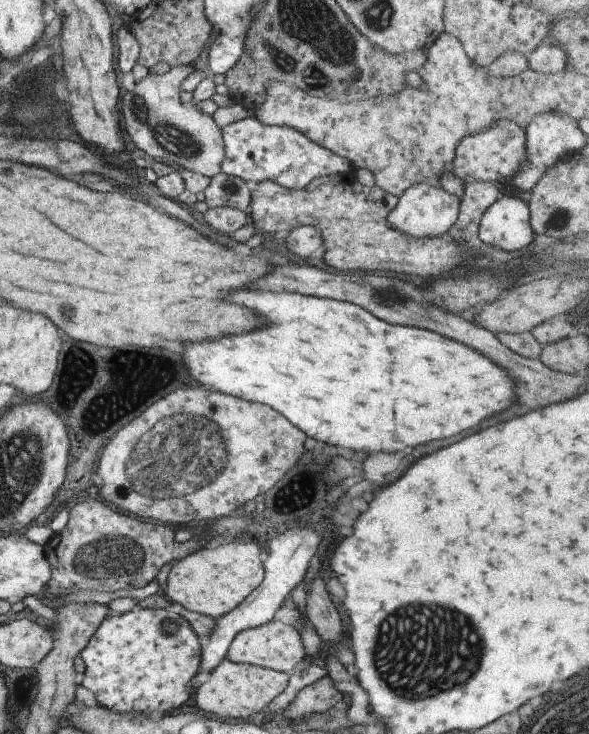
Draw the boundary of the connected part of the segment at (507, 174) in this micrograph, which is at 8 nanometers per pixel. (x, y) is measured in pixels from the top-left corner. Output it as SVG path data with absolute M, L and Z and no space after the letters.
M496 121L487 129L481 128L463 137L454 148L454 176L464 183L502 182L509 181L525 160L525 133L524 129L511 121Z

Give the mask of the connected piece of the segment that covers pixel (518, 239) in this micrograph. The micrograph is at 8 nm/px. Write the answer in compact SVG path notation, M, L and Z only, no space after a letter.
M503 194L485 210L478 224L477 243L517 252L534 242L528 206L516 196Z

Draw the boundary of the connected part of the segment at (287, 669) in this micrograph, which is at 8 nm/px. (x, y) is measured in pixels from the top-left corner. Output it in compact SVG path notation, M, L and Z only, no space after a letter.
M281 622L265 623L238 632L230 642L227 659L234 663L247 663L285 674L291 673L303 660L303 644L300 634L291 626Z

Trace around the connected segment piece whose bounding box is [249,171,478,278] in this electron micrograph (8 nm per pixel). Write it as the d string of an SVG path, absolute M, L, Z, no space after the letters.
M345 171L344 173L340 174L330 174L325 175L316 179L311 180L309 184L306 187L301 188L301 190L289 190L283 187L279 187L278 184L271 183L269 181L261 181L257 184L257 188L255 190L250 192L250 206L249 206L249 212L251 215L251 222L250 224L255 228L256 232L259 232L261 234L265 235L271 235L271 234L287 234L290 230L296 229L297 227L302 226L314 226L315 230L318 231L321 242L323 244L324 252L323 252L323 262L326 264L329 268L335 268L335 270L339 270L339 272L343 273L349 273L349 272L361 272L363 274L368 274L368 272L393 272L393 274L407 274L407 276L419 276L419 278L437 278L441 275L449 275L451 274L450 270L459 266L465 266L467 268L471 267L471 265L466 264L465 262L468 260L471 262L475 262L475 260L478 258L476 257L474 260L472 260L470 257L464 255L464 252L462 251L463 248L465 248L465 244L463 243L457 243L456 241L451 241L450 237L447 236L447 232L445 234L440 235L439 237L433 237L433 238L415 238L410 237L407 235L403 235L400 232L394 231L392 228L389 228L386 223L386 216L388 215L388 212L396 205L396 196L393 196L392 194L389 194L388 192L385 192L384 190L381 190L378 186L373 187L364 187L363 185L357 183L354 172L353 171Z

